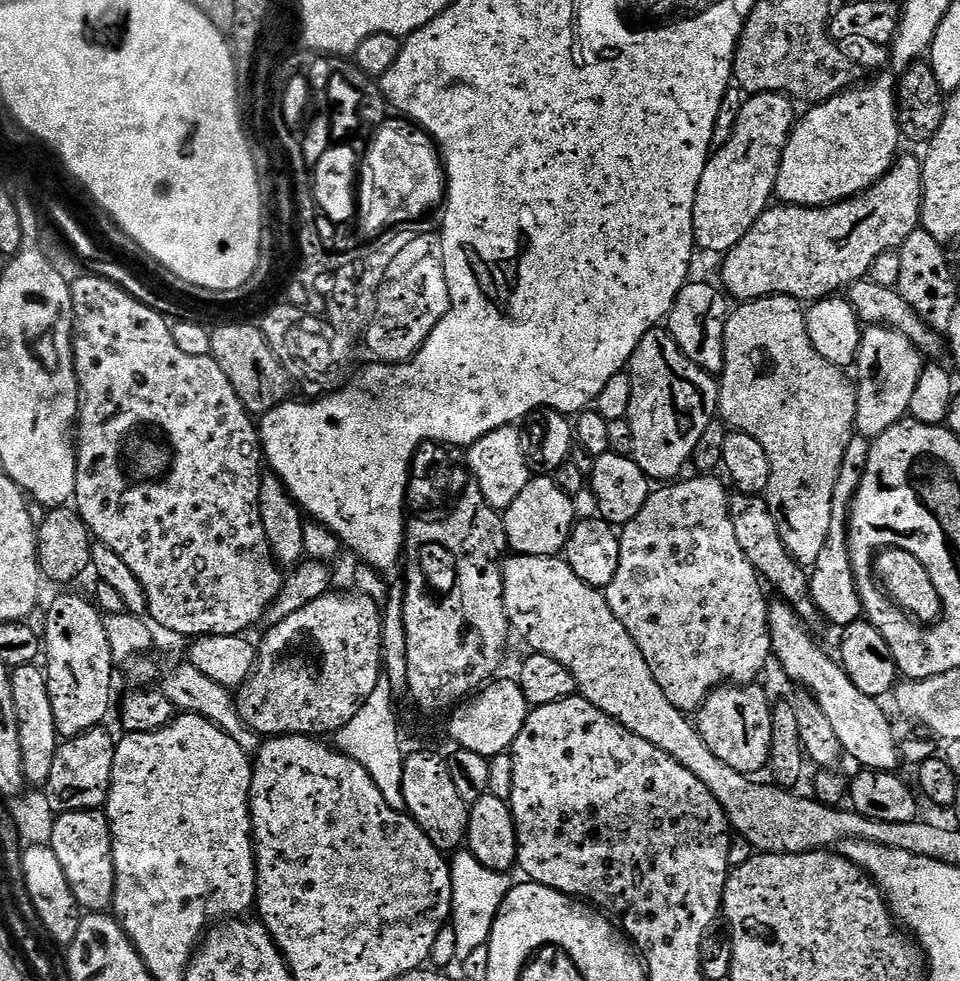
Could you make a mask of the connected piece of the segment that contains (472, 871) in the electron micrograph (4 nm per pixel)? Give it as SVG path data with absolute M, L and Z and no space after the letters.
M460 850L451 857L450 860L451 879L452 879L452 915L450 917L450 926L454 930L454 942L458 946L456 951L456 960L468 960L476 951L487 949L488 939L492 933L492 927L496 921L498 910L502 906L502 902L506 898L506 894L514 886L508 872L495 872L486 866L482 866L482 862L478 862L478 858L474 858L474 854L467 850Z

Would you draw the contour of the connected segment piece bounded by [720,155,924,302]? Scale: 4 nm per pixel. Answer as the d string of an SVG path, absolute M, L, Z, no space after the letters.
M901 155L881 180L849 200L818 208L799 208L797 204L769 206L750 226L746 238L723 257L722 288L733 301L760 300L764 296L792 296L801 302L823 300L865 279L882 254L899 250L906 238L921 227L920 207L924 204L924 169L921 161Z

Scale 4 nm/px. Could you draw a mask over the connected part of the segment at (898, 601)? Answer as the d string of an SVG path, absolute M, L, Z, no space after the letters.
M892 544L868 546L868 560L862 562L862 568L868 570L868 588L874 588L874 600L902 614L912 626L920 630L930 630L932 618L938 610L938 596L930 572L906 550L900 550Z

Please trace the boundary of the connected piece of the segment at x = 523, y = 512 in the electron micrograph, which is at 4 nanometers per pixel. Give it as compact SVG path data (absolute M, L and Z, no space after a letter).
M540 474L529 479L526 490L514 498L514 502L503 513L508 547L522 556L554 556L563 553L568 535L577 523L573 497L564 493L548 474Z

